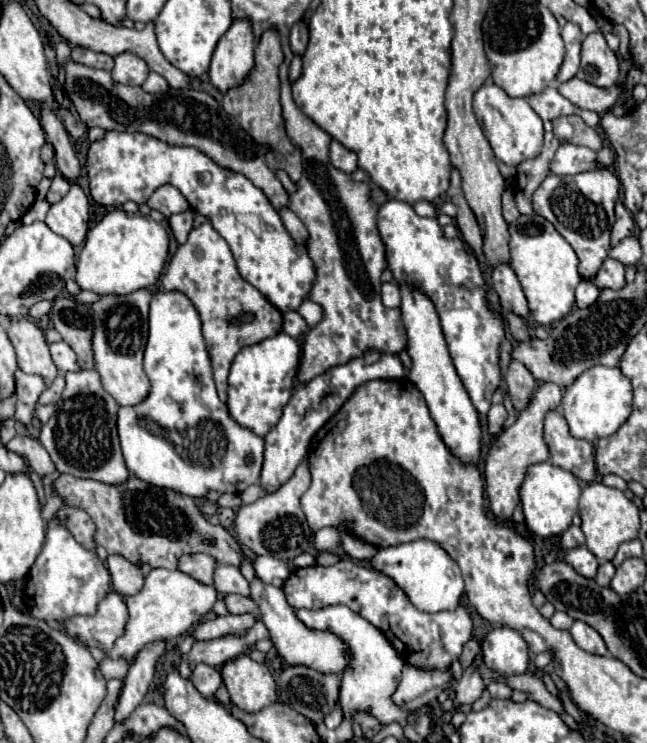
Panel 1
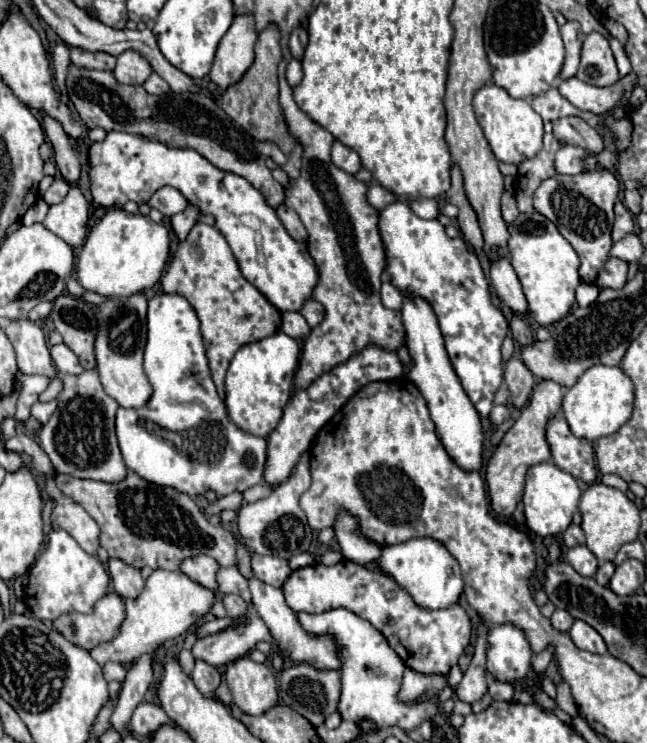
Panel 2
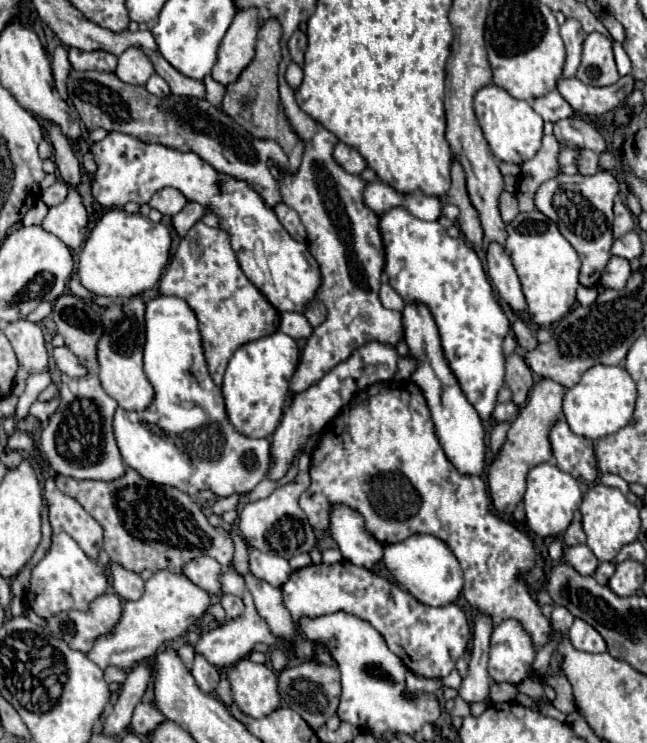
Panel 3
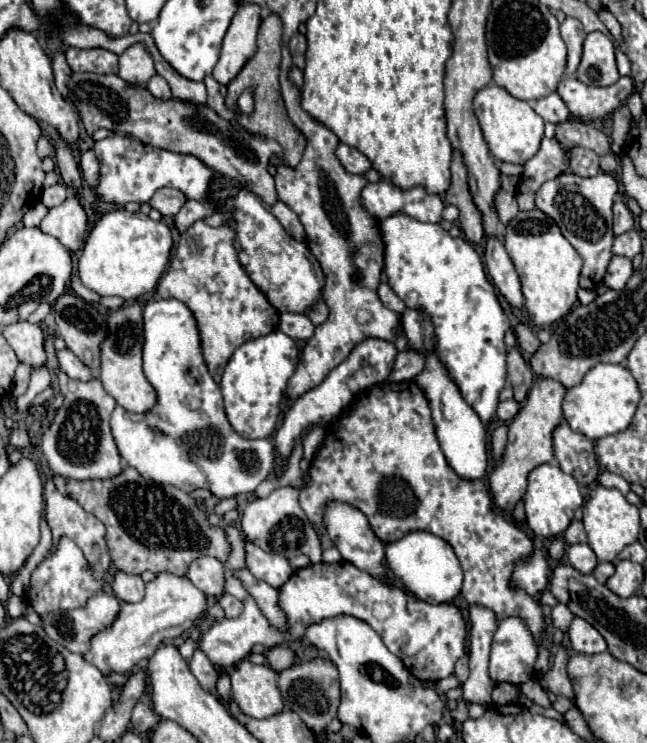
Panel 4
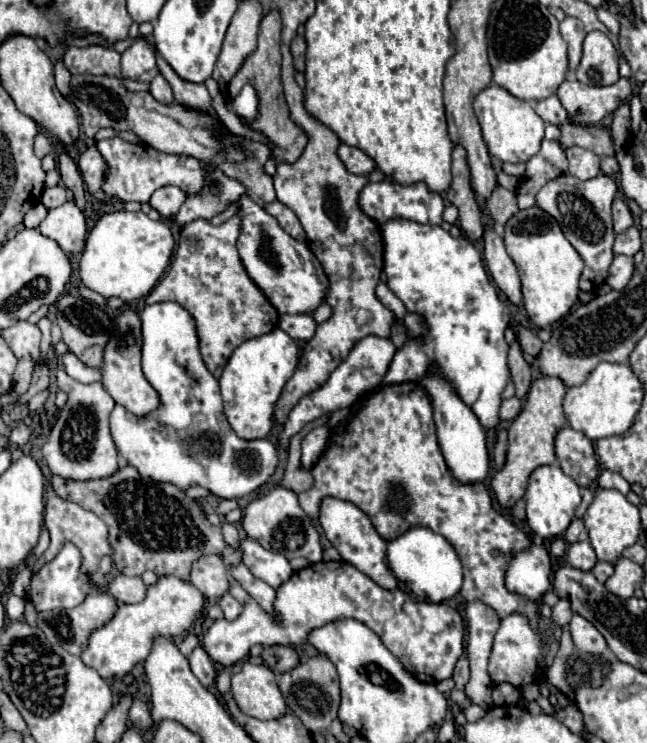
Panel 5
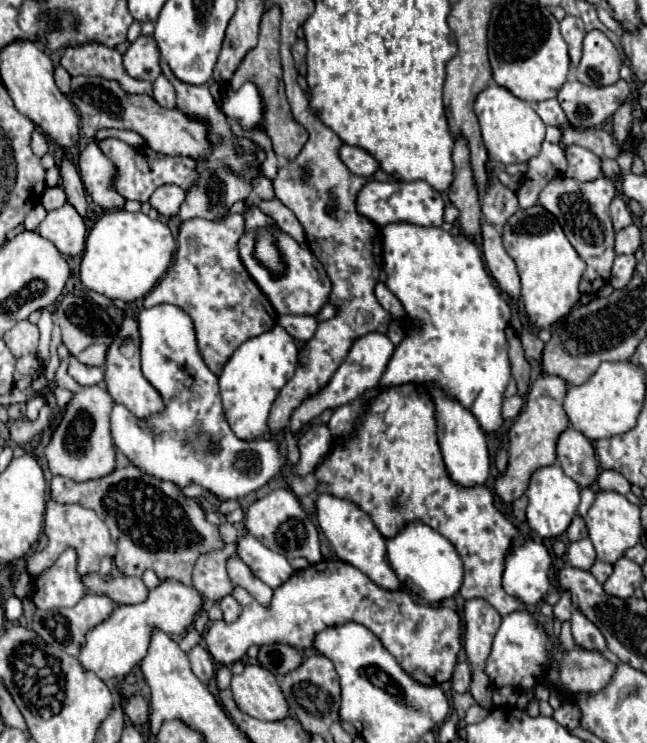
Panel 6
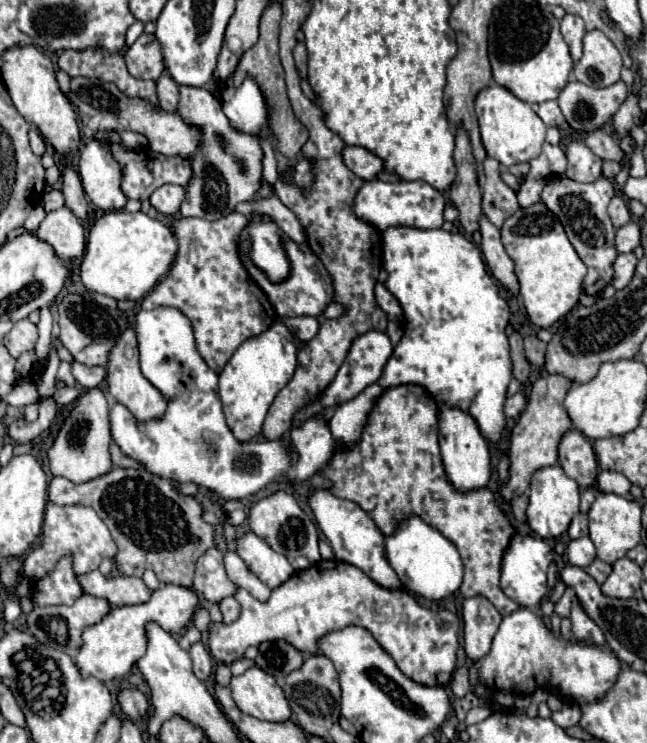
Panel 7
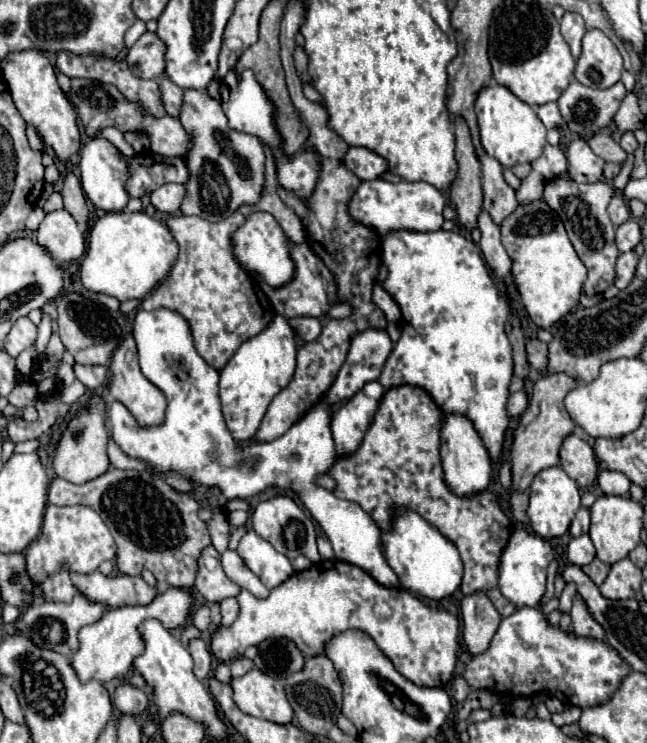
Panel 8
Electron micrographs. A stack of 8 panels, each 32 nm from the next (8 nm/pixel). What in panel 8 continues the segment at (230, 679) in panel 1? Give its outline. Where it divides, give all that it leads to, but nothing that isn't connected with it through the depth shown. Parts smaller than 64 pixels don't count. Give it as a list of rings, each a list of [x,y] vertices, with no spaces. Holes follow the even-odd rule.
[[[252,668],[240,678],[232,678],[234,702],[244,714],[272,720],[276,724],[292,722],[292,708],[284,694],[284,688],[272,676],[264,676],[258,668]]]

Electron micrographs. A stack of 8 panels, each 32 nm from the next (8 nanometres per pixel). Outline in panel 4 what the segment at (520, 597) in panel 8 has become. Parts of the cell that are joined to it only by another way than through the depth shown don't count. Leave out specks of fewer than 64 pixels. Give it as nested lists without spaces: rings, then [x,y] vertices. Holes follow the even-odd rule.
[[[536,550],[530,558],[516,564],[512,574],[512,584],[524,588],[530,596],[540,594],[548,584],[548,562],[546,556]]]

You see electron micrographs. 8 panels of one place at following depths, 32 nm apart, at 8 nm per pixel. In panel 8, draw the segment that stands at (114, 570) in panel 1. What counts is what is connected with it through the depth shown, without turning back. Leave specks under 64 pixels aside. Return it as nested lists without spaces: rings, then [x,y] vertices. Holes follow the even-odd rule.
[[[100,570],[92,574],[76,574],[72,572],[72,582],[78,590],[90,600],[104,602],[108,608],[128,606],[128,604],[148,604],[156,588],[148,586],[140,576],[104,576]]]

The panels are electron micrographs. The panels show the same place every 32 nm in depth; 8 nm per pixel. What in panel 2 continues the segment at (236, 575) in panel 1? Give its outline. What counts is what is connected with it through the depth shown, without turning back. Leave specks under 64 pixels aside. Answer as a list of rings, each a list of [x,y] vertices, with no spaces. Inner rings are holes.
[[[236,566],[230,568],[220,568],[216,574],[218,590],[240,590],[240,596],[250,602],[250,590],[248,590],[248,580],[238,572]],[[246,590],[246,592],[244,592]]]

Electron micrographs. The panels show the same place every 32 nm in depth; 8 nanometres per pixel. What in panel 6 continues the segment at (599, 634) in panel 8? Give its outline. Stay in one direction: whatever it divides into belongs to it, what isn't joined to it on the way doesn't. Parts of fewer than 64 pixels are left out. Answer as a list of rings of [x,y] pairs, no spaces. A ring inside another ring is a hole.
[[[578,610],[572,612],[570,618],[572,624],[572,636],[578,648],[592,648],[592,652],[606,652],[606,640],[600,634],[600,630],[588,620],[584,618]]]

